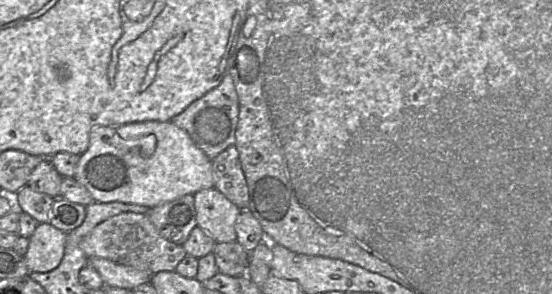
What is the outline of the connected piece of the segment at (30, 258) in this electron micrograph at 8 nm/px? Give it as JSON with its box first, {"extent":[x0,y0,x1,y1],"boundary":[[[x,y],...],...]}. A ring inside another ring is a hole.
{"extent":[24,222,67,272],"boundary":[[[49,222],[38,223],[29,238],[24,255],[30,272],[49,272],[55,269],[64,256],[67,233],[57,229]]]}

